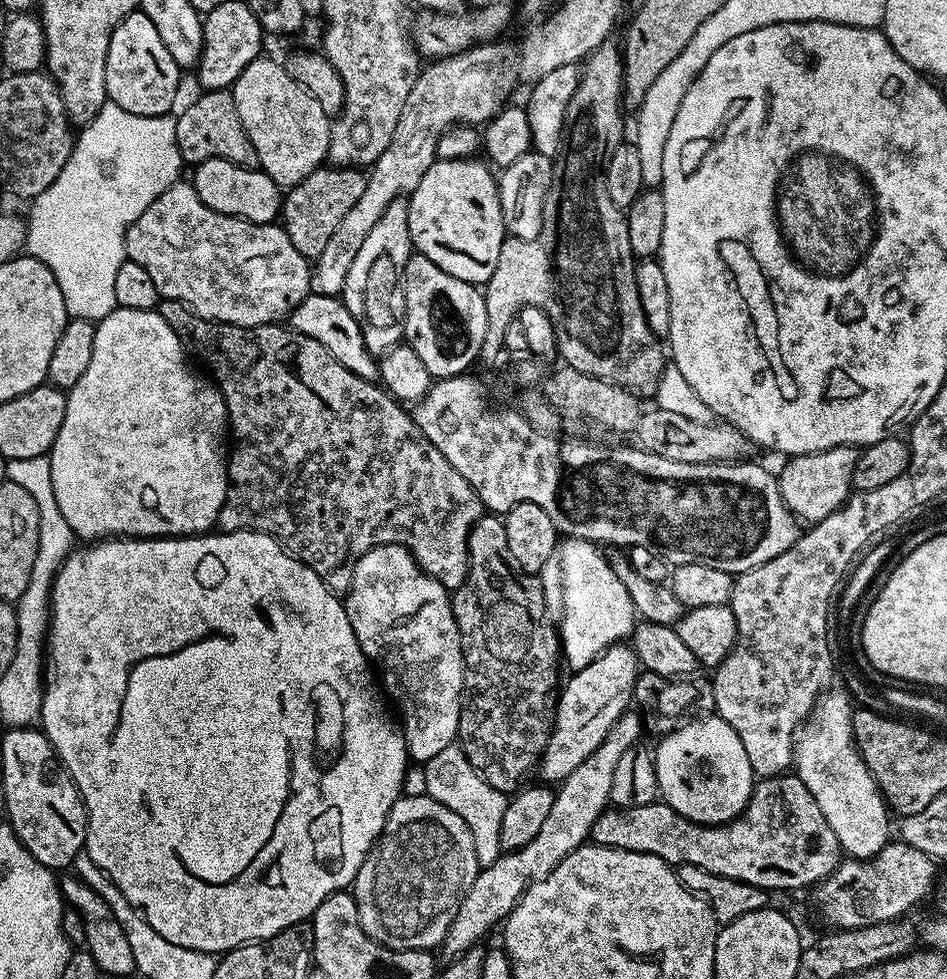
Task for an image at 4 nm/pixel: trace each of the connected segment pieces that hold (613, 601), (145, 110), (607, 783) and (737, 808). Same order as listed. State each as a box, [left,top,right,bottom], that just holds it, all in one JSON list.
[[542,539,638,670],[106,12,182,116],[442,710,642,957],[654,714,754,824]]

